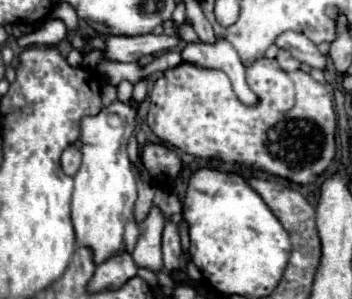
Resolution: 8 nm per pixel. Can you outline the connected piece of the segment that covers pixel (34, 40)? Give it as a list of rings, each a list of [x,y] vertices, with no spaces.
[[[46,20],[38,30],[34,30],[32,34],[26,34],[18,40],[18,44],[22,48],[30,46],[30,44],[46,44],[46,46],[56,46],[62,38],[66,36],[66,26],[60,20]]]

